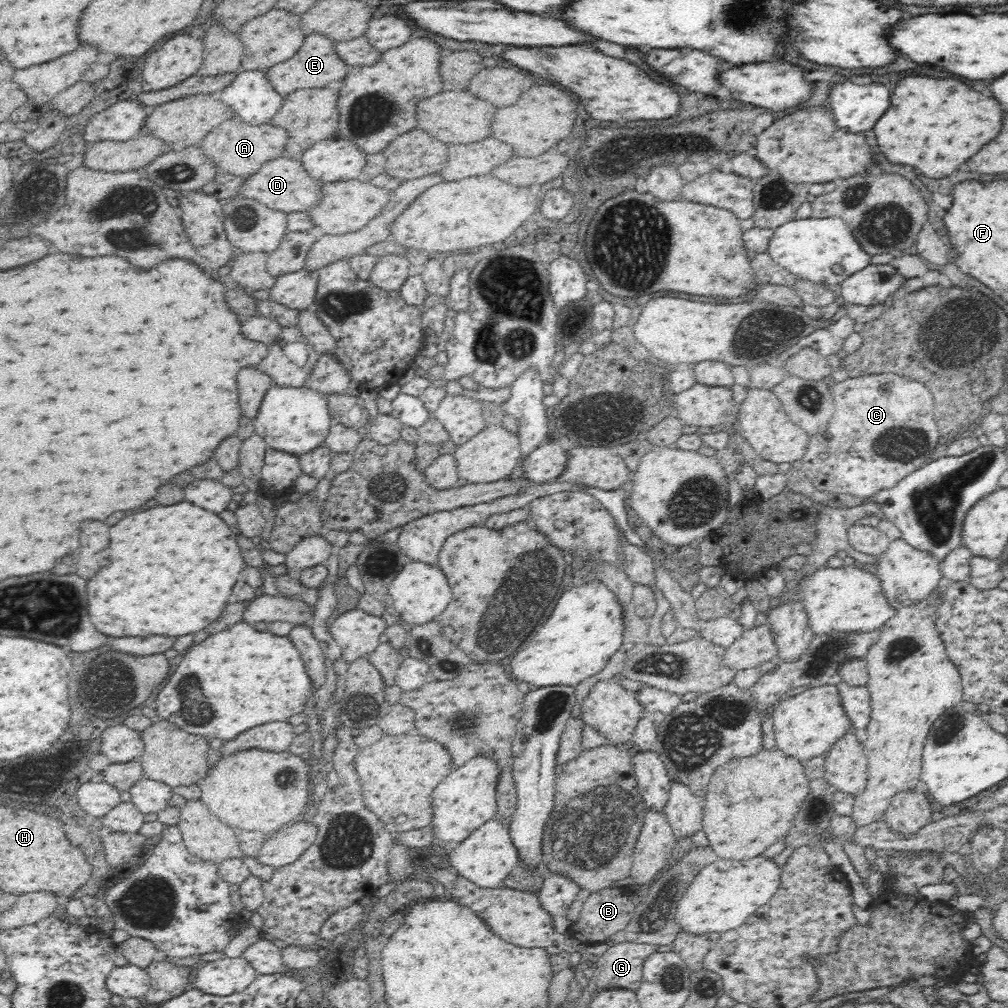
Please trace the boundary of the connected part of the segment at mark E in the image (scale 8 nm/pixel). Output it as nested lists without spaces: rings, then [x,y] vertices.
[[[308,32],[306,42],[290,60],[286,60],[278,66],[272,66],[268,70],[268,78],[274,86],[274,90],[278,90],[280,94],[290,94],[300,88],[322,88],[334,80],[346,78],[348,66],[344,64],[342,57],[336,54],[337,50],[334,48],[334,44],[336,42],[332,42],[332,39],[324,34]]]

